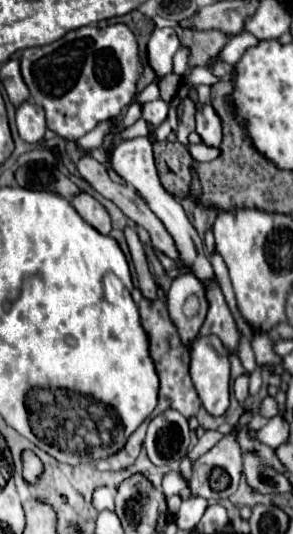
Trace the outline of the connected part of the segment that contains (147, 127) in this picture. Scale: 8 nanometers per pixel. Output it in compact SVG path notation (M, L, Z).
M140 118L134 125L117 134L111 147L125 139L147 136L151 132L151 129L151 125L143 118Z

